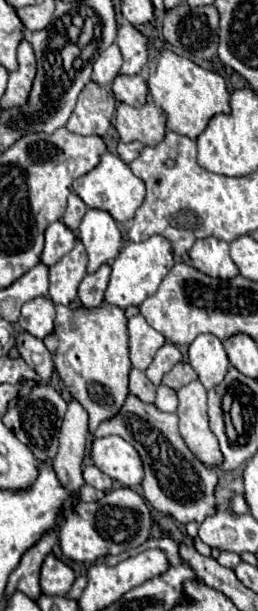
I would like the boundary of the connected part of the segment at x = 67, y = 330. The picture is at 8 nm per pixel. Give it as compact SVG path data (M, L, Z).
M102 301L98 307L70 309L56 305L54 337L58 341L52 359L60 379L70 389L72 397L82 403L90 415L90 431L102 421L114 417L128 395L128 373L132 369L128 357L128 329L124 309Z

